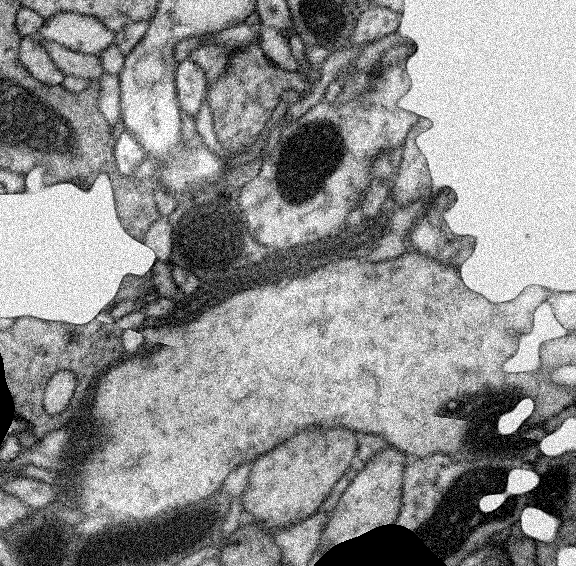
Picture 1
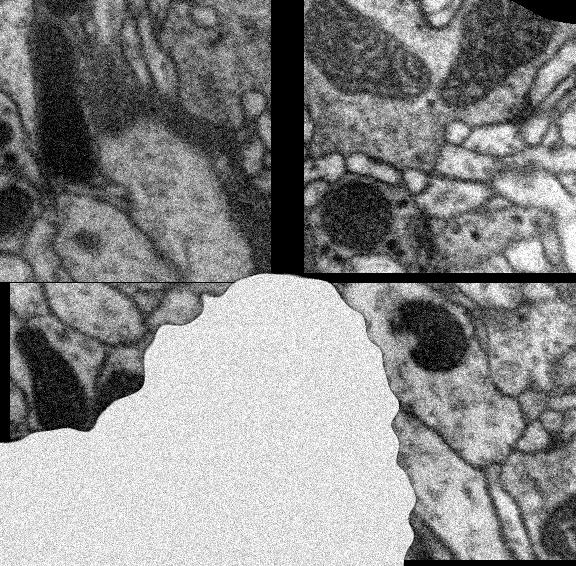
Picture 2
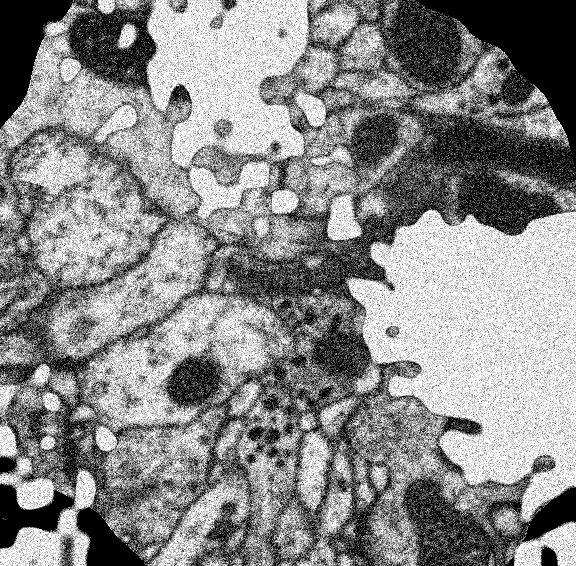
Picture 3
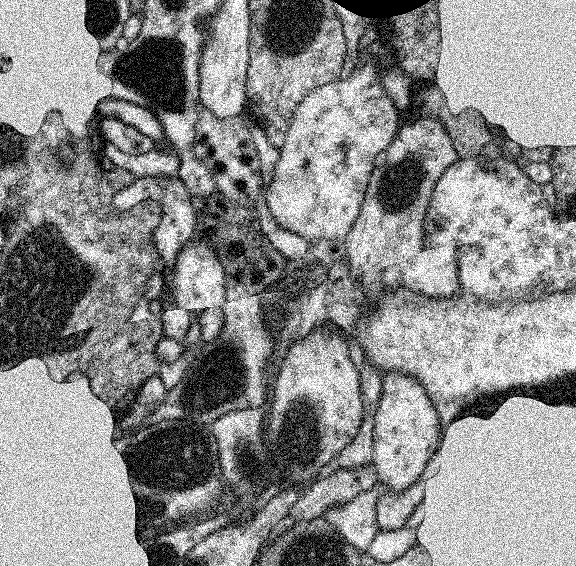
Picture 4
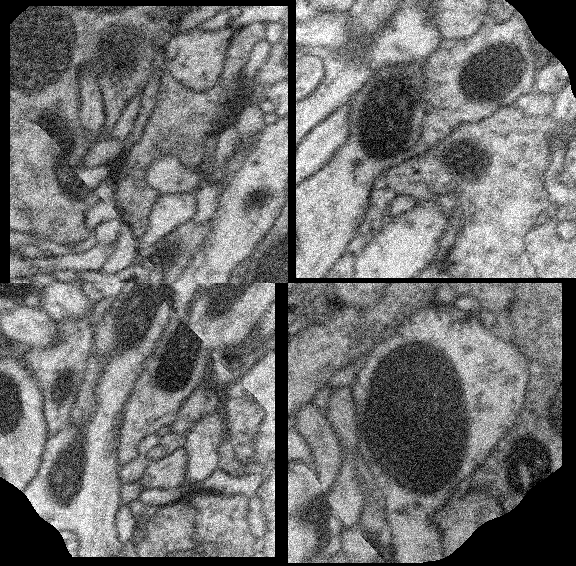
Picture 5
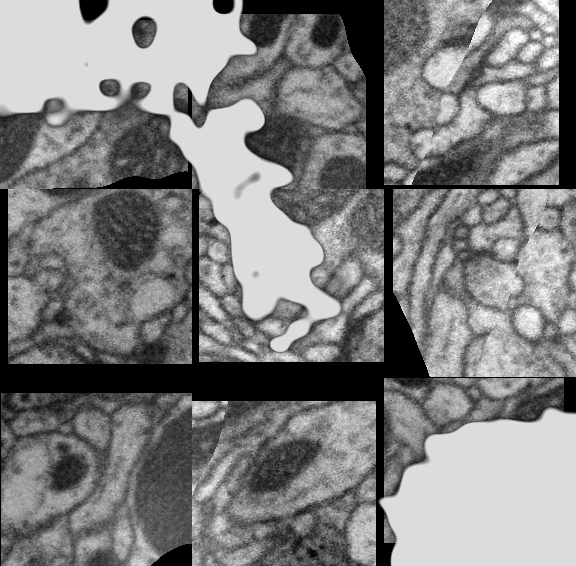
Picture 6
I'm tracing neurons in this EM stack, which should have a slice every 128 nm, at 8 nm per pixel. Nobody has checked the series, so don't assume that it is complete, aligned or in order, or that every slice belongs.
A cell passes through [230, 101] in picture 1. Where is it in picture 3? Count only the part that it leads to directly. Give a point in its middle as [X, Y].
[223, 450]

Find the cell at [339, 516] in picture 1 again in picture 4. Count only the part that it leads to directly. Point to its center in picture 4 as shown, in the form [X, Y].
[406, 428]

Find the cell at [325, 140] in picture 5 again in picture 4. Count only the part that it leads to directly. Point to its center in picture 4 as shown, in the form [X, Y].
[224, 69]

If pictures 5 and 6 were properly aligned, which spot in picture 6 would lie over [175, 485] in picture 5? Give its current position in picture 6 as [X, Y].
[493, 250]

